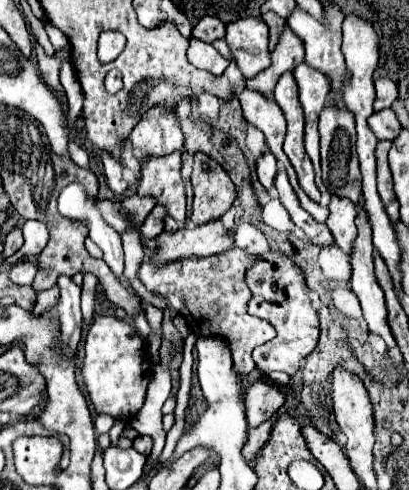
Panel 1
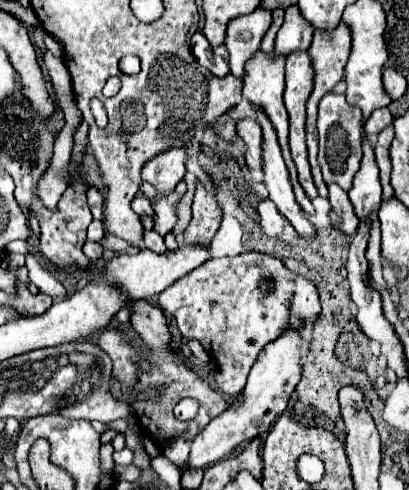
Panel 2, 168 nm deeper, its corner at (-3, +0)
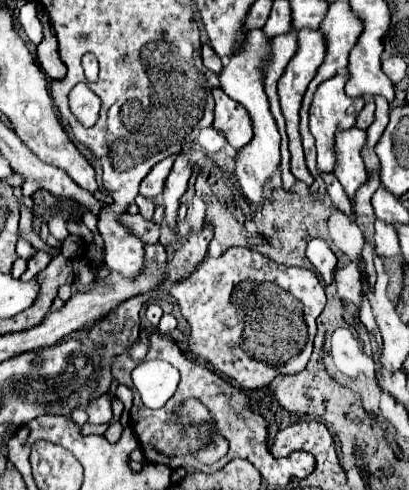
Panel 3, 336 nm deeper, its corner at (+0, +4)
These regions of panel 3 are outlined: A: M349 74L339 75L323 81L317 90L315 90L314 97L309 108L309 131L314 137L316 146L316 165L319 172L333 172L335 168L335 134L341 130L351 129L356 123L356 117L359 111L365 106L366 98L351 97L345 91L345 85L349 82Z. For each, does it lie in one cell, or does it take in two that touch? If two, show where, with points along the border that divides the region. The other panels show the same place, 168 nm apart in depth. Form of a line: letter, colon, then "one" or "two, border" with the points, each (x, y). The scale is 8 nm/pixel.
A: one

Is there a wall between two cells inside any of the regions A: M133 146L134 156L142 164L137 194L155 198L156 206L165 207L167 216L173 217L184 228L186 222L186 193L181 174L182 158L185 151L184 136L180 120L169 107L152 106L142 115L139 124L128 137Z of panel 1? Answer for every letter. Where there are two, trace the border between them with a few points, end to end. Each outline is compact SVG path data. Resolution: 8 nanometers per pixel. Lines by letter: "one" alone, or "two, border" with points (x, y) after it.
A: two, border (180, 154), (174, 151), (165, 155), (150, 156), (141, 163)

